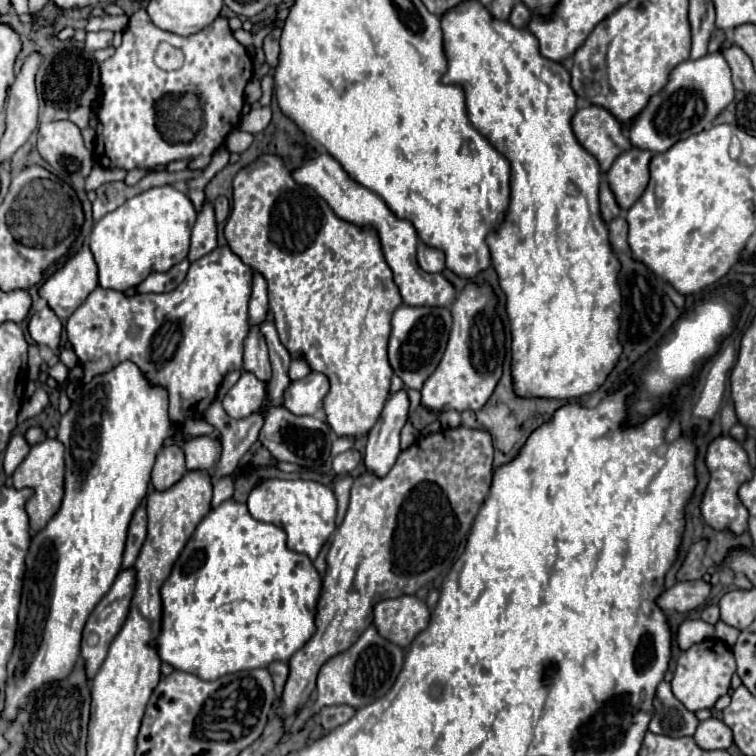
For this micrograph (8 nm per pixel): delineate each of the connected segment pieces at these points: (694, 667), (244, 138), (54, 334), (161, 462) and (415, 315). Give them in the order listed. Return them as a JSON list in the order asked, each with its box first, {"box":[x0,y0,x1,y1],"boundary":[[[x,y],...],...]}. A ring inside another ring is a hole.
[{"box":[672,639,736,711],"boundary":[[[706,639],[702,643],[692,645],[688,651],[680,653],[676,669],[674,669],[672,693],[676,695],[678,701],[684,703],[688,711],[712,709],[718,697],[722,697],[728,691],[730,677],[734,671],[736,671],[736,663],[734,663],[732,649],[718,639]]]},{"box":[226,129,252,153],"boundary":[[[234,129],[228,135],[228,143],[226,145],[228,145],[228,149],[232,153],[242,153],[242,151],[246,151],[250,147],[250,143],[252,143],[252,135],[250,133],[246,133],[242,129]]]},{"box":[28,307,62,356],"boundary":[[[50,307],[34,313],[28,321],[30,337],[38,345],[48,345],[50,349],[59,356],[60,335],[62,335],[62,321],[54,315]]]},{"box":[152,445,186,491],"boundary":[[[178,445],[164,447],[154,463],[152,469],[152,485],[156,491],[166,491],[176,485],[186,475],[186,461],[184,453]]]},{"box":[388,305,452,389],"boundary":[[[400,305],[392,315],[392,333],[388,343],[388,359],[394,373],[404,381],[408,389],[422,389],[422,383],[438,367],[448,335],[452,327],[452,315],[446,307],[410,307]]]}]

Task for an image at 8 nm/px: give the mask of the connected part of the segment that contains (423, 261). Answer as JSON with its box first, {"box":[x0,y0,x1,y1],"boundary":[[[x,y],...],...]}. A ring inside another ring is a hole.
{"box":[418,243,444,273],"boundary":[[[418,243],[418,265],[422,267],[422,271],[426,273],[440,273],[444,269],[444,255],[438,249],[426,247],[424,243]]]}

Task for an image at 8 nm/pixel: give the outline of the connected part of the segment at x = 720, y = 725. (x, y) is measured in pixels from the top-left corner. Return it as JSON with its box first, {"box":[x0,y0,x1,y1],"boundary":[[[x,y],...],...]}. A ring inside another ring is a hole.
{"box":[694,717,732,749],"boundary":[[[710,717],[706,721],[700,721],[694,741],[702,749],[728,749],[732,745],[732,731],[724,725],[724,721]]]}

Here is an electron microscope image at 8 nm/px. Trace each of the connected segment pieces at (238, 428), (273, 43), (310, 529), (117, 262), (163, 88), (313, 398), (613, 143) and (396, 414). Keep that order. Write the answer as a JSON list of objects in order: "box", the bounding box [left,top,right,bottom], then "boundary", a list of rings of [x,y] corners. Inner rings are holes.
[{"box":[206,370,262,479],"boundary":[[[240,370],[233,371],[226,376],[220,385],[216,401],[210,405],[210,411],[206,413],[206,421],[212,423],[222,433],[222,457],[214,469],[214,475],[212,475],[214,479],[226,477],[236,469],[240,457],[256,443],[258,431],[262,427],[262,415],[258,415],[258,411],[250,415],[248,419],[236,421],[236,419],[230,419],[226,411],[222,409],[222,399],[240,376]]]},{"box":[262,29,282,69],"boundary":[[[280,29],[270,31],[270,33],[266,35],[264,47],[262,47],[262,49],[264,49],[264,55],[266,55],[266,63],[268,63],[268,67],[272,67],[272,69],[278,67],[278,57],[280,57],[280,35],[282,35]]]},{"box":[248,479,336,559],"boundary":[[[266,479],[256,485],[248,495],[248,511],[254,519],[272,523],[286,531],[288,535],[288,549],[296,553],[306,553],[310,559],[316,559],[322,545],[334,531],[334,517],[336,517],[336,497],[330,487],[318,481],[304,481],[304,479]]]},{"box":[90,185,196,291],"boundary":[[[172,185],[152,187],[104,215],[90,233],[90,251],[98,265],[98,285],[102,289],[126,291],[138,287],[150,273],[168,271],[184,261],[196,217],[188,195]]]},{"box":[94,9,252,171],"boundary":[[[140,9],[130,17],[122,45],[100,65],[100,77],[102,101],[98,119],[102,123],[102,135],[96,139],[94,147],[94,161],[98,165],[130,171],[136,167],[150,169],[188,159],[192,171],[204,171],[226,135],[240,123],[244,87],[252,79],[252,59],[246,47],[232,37],[228,21],[222,17],[200,33],[180,37],[154,27],[148,13]],[[160,41],[176,43],[176,47],[186,49],[184,65],[180,69],[162,71],[154,63],[154,51]],[[192,99],[202,105],[202,127],[200,107]]]},{"box":[284,373,328,415],"boundary":[[[310,373],[304,379],[292,381],[284,389],[284,407],[294,415],[314,415],[322,409],[322,399],[328,391],[324,375]]]},{"box":[572,107,632,173],"boundary":[[[584,107],[578,109],[576,115],[572,117],[572,129],[580,145],[590,151],[598,163],[602,173],[606,173],[614,159],[632,147],[632,143],[624,137],[624,129],[618,119],[606,111],[604,107]]]},{"box":[364,391,408,477],"boundary":[[[398,391],[390,395],[378,423],[368,435],[368,445],[364,453],[366,471],[374,477],[384,477],[396,463],[400,455],[400,429],[406,423],[408,415],[408,395]]]}]

